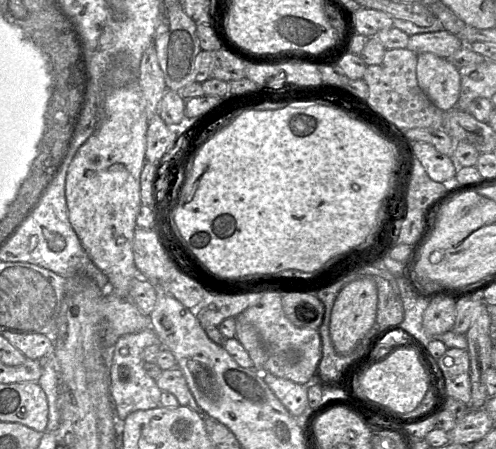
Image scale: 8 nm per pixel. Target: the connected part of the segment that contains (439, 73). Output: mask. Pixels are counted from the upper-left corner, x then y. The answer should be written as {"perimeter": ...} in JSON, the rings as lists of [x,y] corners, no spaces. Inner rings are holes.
{"perimeter":[[[433,53],[417,56],[417,81],[429,100],[442,111],[456,106],[460,95],[459,69]]]}

